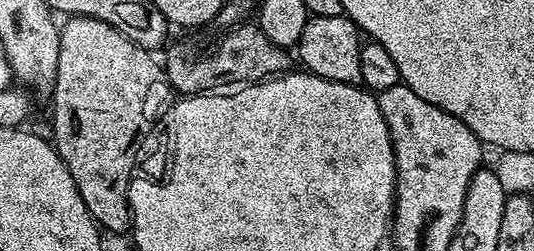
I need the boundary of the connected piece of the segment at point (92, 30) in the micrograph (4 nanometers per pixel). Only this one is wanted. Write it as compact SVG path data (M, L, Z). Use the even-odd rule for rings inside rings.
M71 16L64 22L67 23L62 23L59 31L59 67L57 68L57 76L53 87L53 99L55 98L55 115L51 118L51 130L55 133L53 145L56 152L61 156L61 160L69 168L69 172L81 192L81 200L85 200L85 208L89 208L89 212L95 217L95 225L104 231L112 230L115 234L126 235L131 229L131 209L127 206L127 186L131 183L135 150L138 150L138 146L141 145L143 139L151 134L161 114L166 113L168 106L172 105L173 91L171 83L167 81L166 69L160 63L159 66L155 63L156 55L150 50L142 50L140 46L133 44L133 40L129 40L121 32L117 32L117 28L113 28L96 18Z

